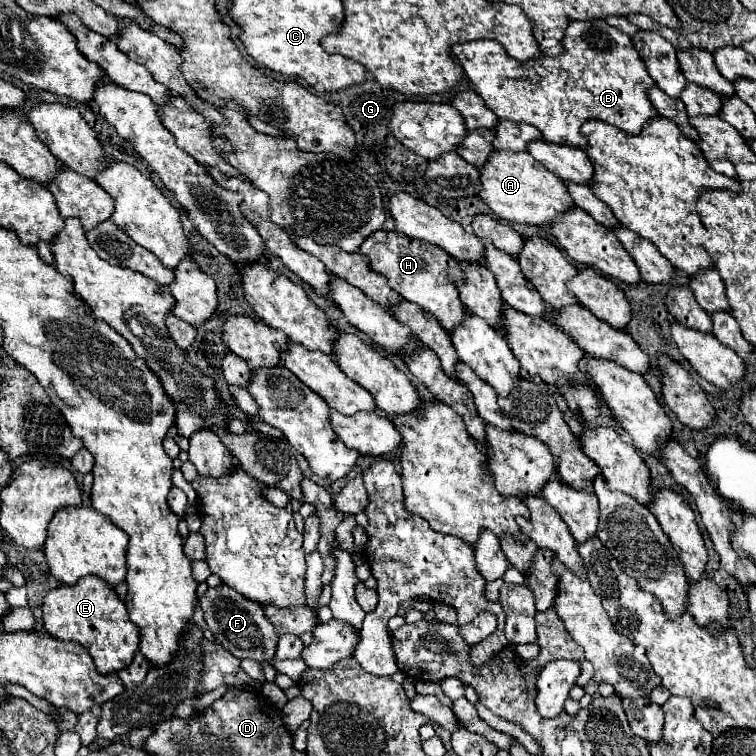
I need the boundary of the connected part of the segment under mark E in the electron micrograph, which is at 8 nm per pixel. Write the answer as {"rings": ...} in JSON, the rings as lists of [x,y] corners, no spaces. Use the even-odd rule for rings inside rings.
{"rings":[[[87,575],[77,585],[61,585],[51,589],[43,601],[43,623],[47,633],[57,641],[77,641],[95,661],[99,673],[119,673],[129,667],[139,649],[139,629],[129,621],[125,603],[117,597],[113,587],[95,575]]]}

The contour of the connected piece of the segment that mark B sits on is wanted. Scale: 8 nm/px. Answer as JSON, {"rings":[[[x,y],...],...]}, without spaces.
{"rings":[[[573,21],[567,27],[565,39],[563,39],[565,53],[559,57],[547,57],[541,55],[537,59],[531,59],[527,63],[515,61],[501,43],[481,39],[471,43],[457,43],[453,45],[453,53],[457,55],[461,67],[465,69],[465,75],[471,83],[475,83],[477,93],[483,97],[489,109],[501,119],[517,121],[517,123],[529,123],[535,125],[545,141],[567,145],[575,149],[587,147],[587,137],[581,133],[581,125],[591,119],[605,121],[625,133],[639,135],[643,125],[655,117],[659,117],[655,105],[647,97],[647,91],[655,81],[649,77],[647,67],[635,49],[631,37],[619,33],[619,29],[607,25],[605,21]]]}

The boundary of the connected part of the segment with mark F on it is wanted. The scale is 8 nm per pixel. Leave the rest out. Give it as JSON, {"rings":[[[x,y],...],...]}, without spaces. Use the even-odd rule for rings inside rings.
{"rings":[[[219,585],[215,589],[207,589],[205,595],[199,599],[201,609],[205,613],[205,623],[211,629],[213,637],[235,657],[239,659],[255,659],[255,661],[271,661],[275,657],[279,635],[275,625],[265,617],[263,607],[257,601],[235,593],[235,589],[227,585]]]}

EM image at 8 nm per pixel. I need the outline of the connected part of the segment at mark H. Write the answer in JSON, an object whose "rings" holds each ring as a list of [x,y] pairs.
{"rings":[[[375,231],[361,243],[359,251],[371,259],[371,267],[389,279],[391,289],[395,289],[403,299],[421,305],[427,313],[431,313],[443,329],[451,331],[465,317],[465,307],[459,301],[459,293],[455,281],[463,277],[459,263],[447,255],[437,245],[427,241],[411,239],[407,235],[399,235],[397,231]]]}

